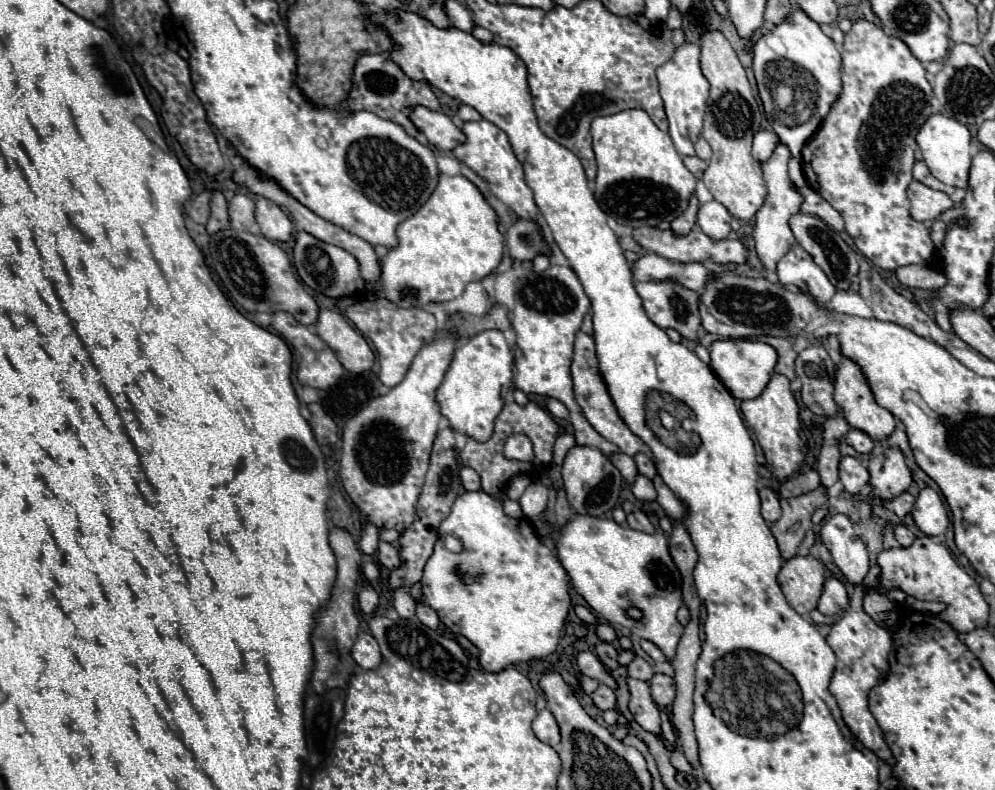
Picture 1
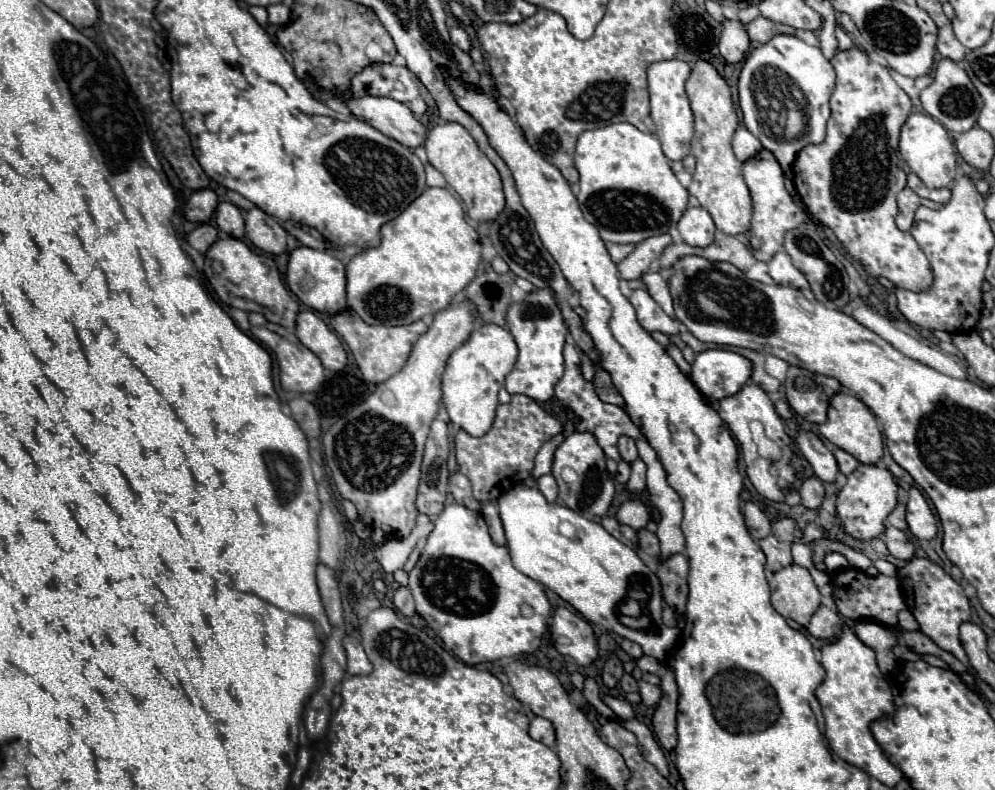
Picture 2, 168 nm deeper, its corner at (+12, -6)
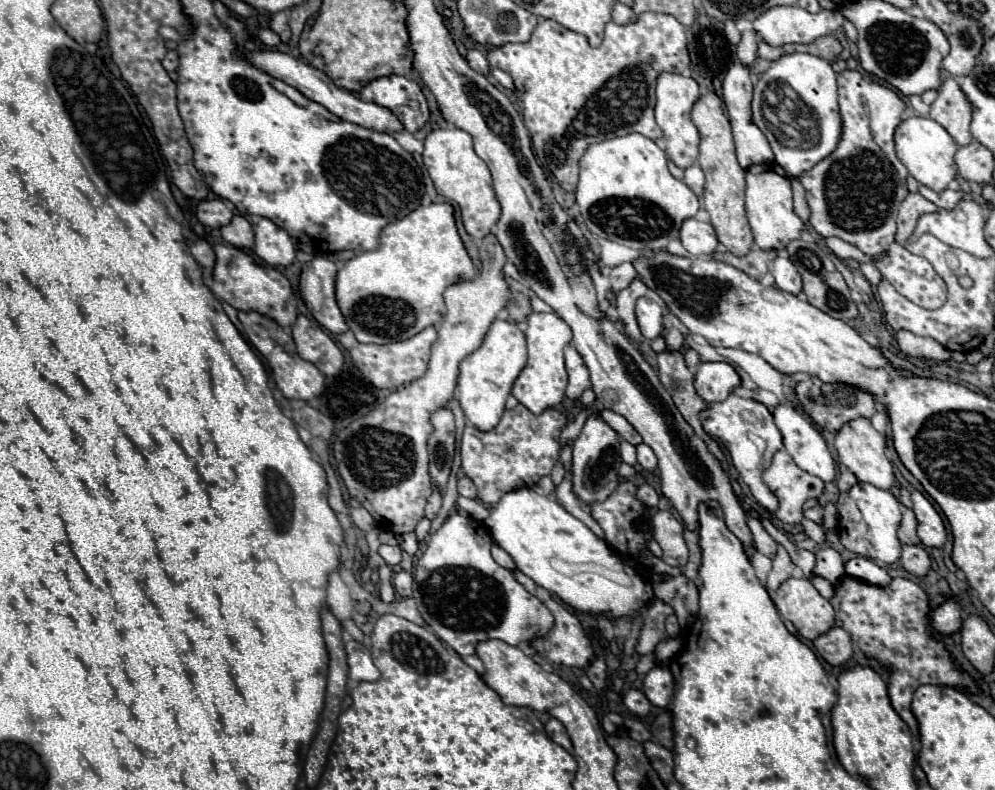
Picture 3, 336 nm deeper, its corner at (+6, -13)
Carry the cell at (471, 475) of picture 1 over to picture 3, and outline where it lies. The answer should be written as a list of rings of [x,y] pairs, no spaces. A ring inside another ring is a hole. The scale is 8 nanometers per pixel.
[[[460,478],[458,480],[458,494],[466,498],[476,498],[476,486],[470,482],[470,478]]]

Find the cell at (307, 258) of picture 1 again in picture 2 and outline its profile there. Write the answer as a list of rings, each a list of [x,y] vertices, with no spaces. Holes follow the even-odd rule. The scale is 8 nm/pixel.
[[[298,247],[290,253],[286,281],[290,291],[310,309],[326,315],[336,315],[346,309],[346,271],[340,259],[328,255],[326,251],[316,251],[310,247]]]

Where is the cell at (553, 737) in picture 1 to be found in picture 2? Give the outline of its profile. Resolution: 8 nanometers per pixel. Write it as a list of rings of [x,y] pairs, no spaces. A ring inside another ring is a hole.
[[[534,717],[530,721],[530,737],[548,745],[548,747],[556,747],[556,731],[554,731],[554,725],[544,719],[544,717]]]

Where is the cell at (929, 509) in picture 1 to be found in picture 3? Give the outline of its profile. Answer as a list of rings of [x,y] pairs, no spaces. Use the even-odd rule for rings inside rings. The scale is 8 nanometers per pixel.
[[[918,490],[912,492],[912,502],[914,502],[912,510],[918,520],[918,538],[922,540],[924,546],[942,548],[946,542],[946,528],[940,514],[934,510],[930,500],[922,496]]]

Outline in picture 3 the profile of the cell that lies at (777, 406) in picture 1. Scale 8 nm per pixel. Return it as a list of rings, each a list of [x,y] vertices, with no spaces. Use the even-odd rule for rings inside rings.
[[[730,394],[726,402],[710,404],[708,410],[700,412],[700,422],[712,438],[720,440],[726,446],[732,466],[738,470],[742,480],[748,484],[748,488],[750,488],[752,496],[758,500],[758,504],[764,506],[766,510],[774,512],[778,508],[778,498],[762,482],[762,471],[771,465],[773,456],[778,450],[782,450],[784,445],[782,434],[774,424],[770,410],[756,400],[746,400],[736,394]],[[767,447],[773,447],[773,449],[767,449]]]

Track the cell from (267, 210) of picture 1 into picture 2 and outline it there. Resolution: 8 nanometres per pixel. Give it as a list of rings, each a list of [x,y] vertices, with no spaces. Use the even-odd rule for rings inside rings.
[[[254,207],[246,213],[246,237],[250,239],[250,243],[254,247],[258,247],[266,253],[280,255],[286,251],[288,233],[274,217],[260,211],[258,207]]]

